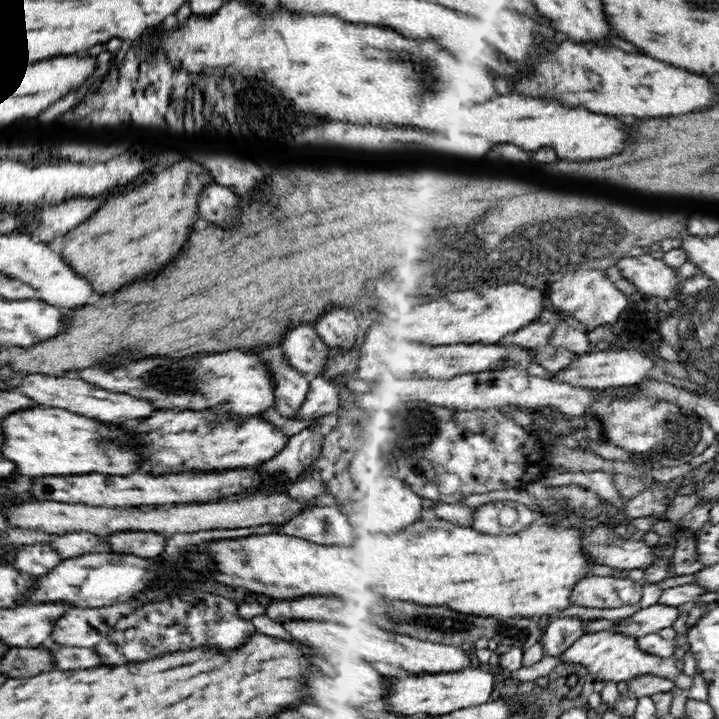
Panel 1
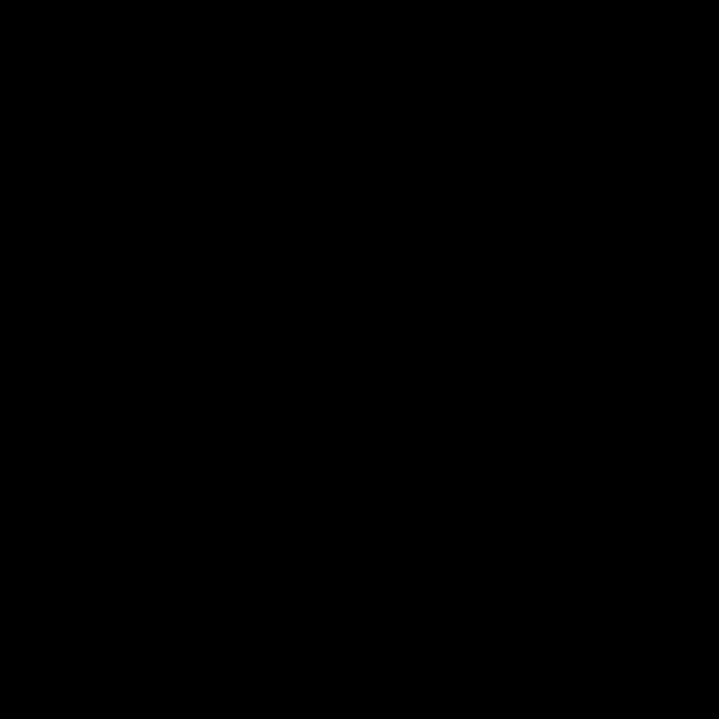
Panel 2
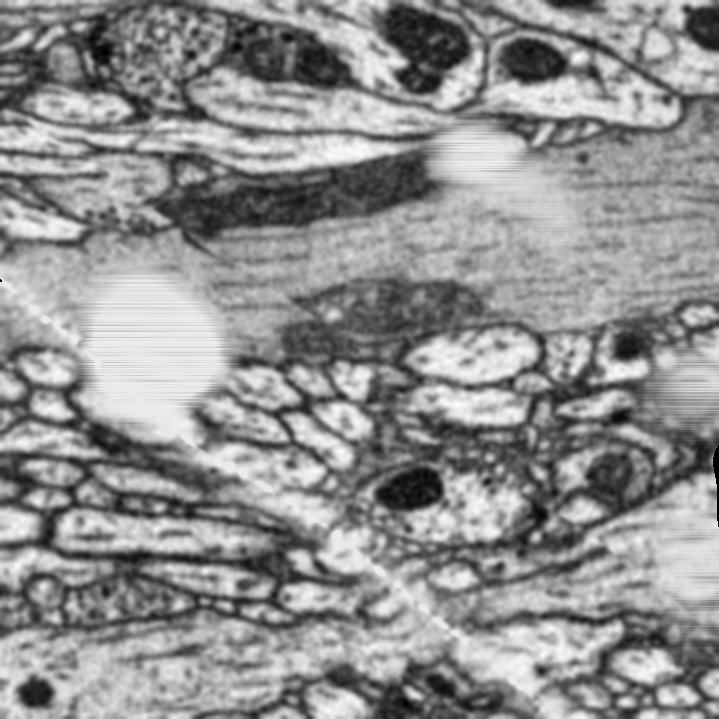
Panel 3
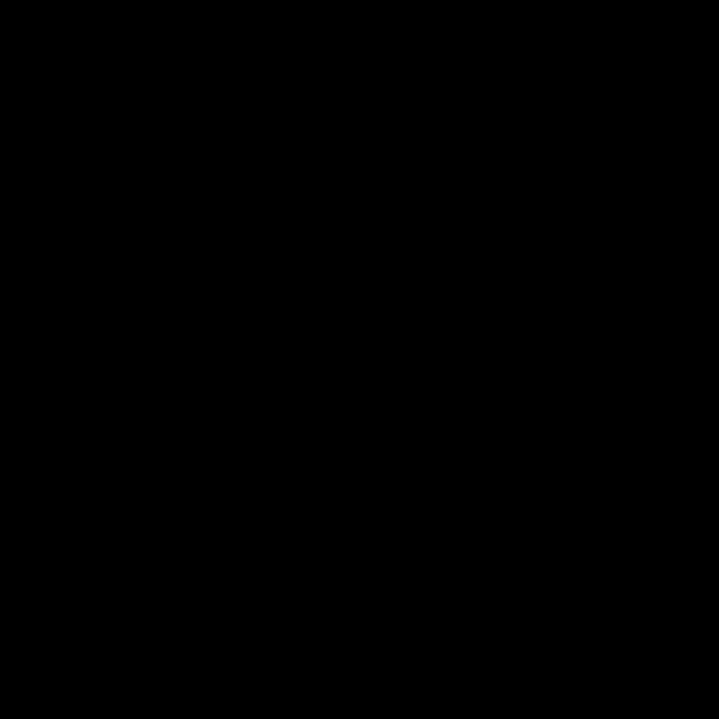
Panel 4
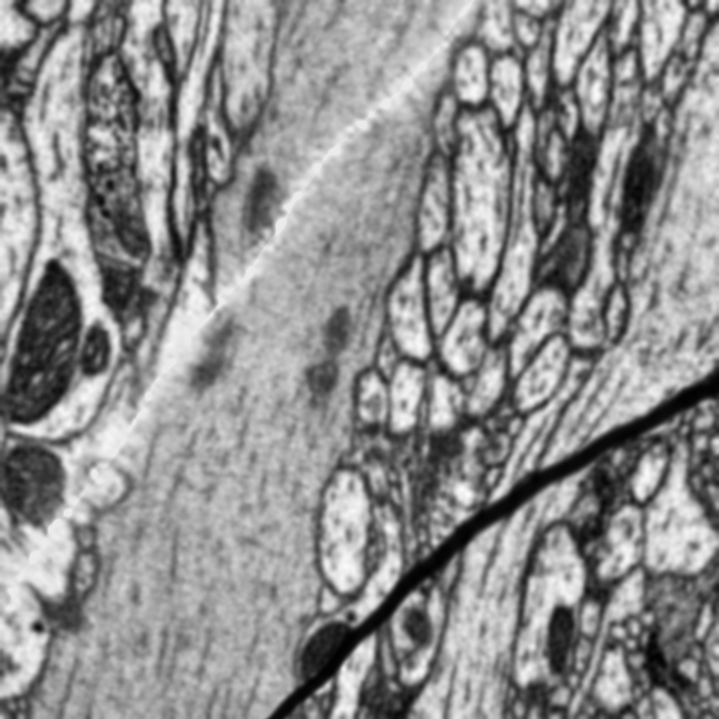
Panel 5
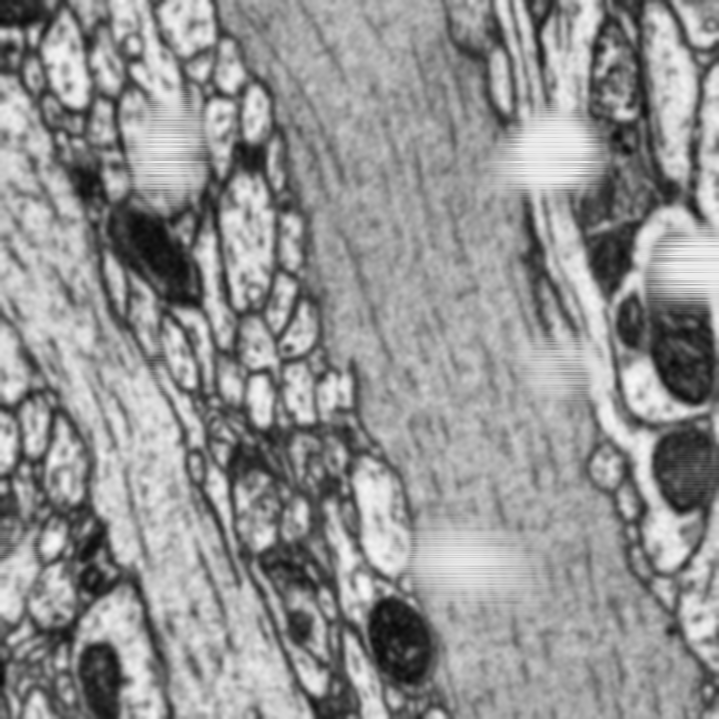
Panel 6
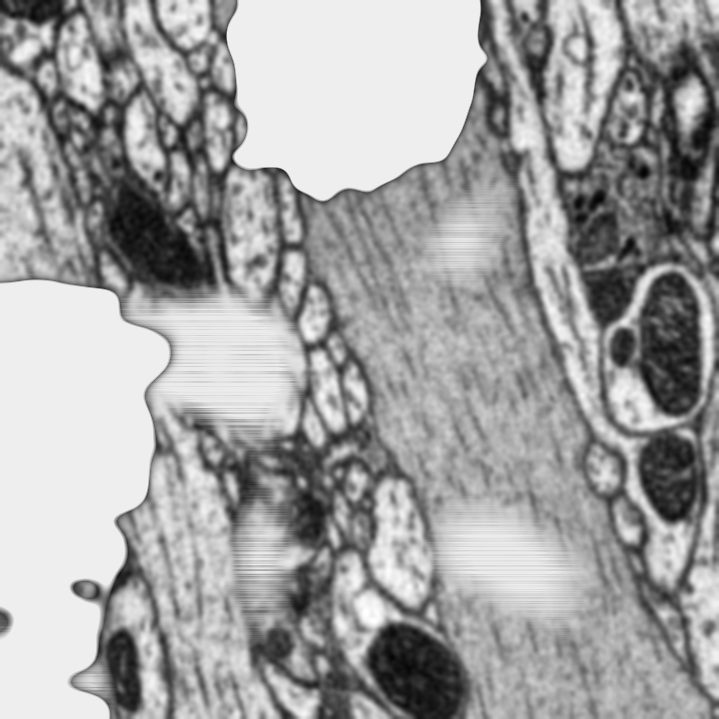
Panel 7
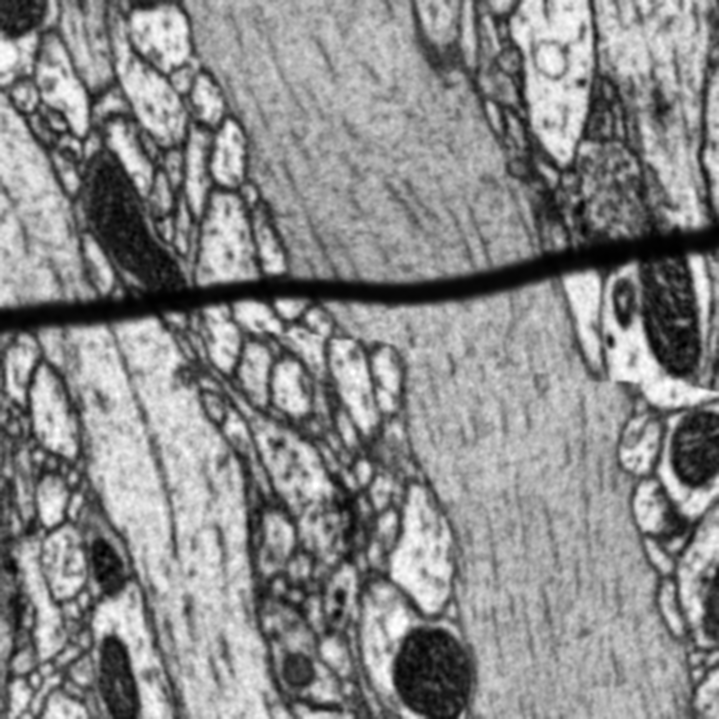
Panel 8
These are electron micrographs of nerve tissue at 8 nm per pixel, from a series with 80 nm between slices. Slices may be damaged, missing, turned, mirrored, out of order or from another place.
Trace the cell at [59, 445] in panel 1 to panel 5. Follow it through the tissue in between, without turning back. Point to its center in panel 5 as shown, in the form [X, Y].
[481, 175]

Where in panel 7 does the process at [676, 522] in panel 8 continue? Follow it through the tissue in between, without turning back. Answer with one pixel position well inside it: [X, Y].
[629, 523]

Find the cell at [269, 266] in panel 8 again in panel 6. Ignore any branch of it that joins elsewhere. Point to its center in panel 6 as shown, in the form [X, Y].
[290, 260]

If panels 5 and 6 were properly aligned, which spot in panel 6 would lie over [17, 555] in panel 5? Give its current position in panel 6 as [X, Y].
[711, 550]

